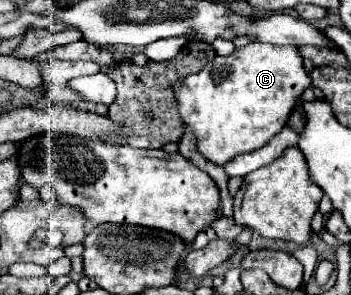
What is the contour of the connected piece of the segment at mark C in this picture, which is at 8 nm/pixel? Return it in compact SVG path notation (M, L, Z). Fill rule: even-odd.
M249 43L233 51L227 57L215 57L199 73L187 75L185 79L171 85L179 117L185 125L185 131L191 131L195 137L197 151L211 161L213 165L223 167L227 161L241 153L251 153L261 149L273 135L277 135L301 93L311 85L311 77L303 69L303 57L295 45L271 45L271 43Z

